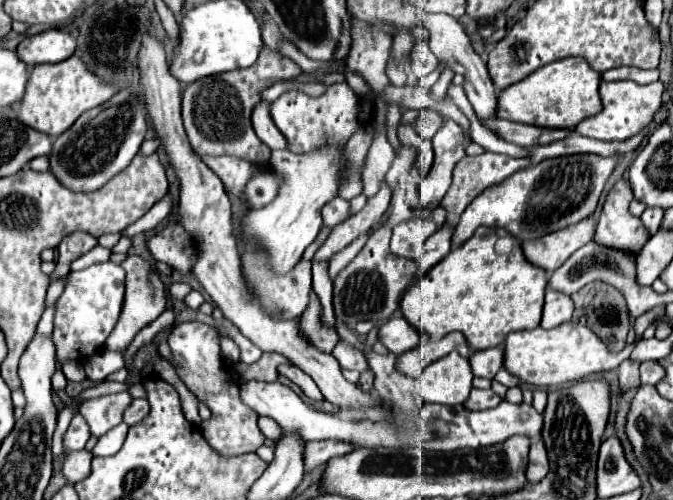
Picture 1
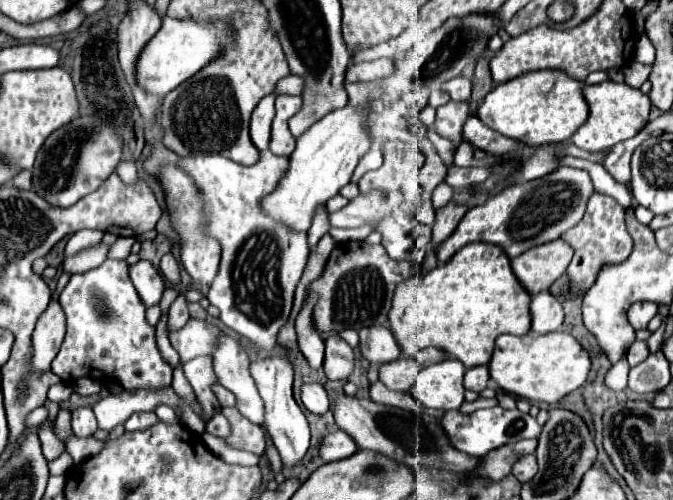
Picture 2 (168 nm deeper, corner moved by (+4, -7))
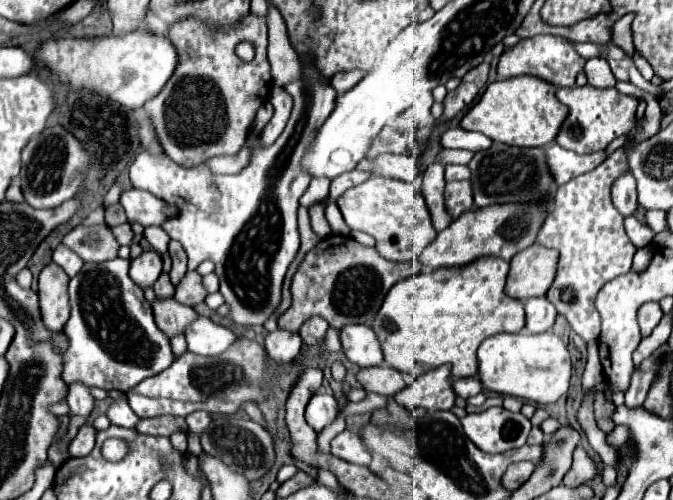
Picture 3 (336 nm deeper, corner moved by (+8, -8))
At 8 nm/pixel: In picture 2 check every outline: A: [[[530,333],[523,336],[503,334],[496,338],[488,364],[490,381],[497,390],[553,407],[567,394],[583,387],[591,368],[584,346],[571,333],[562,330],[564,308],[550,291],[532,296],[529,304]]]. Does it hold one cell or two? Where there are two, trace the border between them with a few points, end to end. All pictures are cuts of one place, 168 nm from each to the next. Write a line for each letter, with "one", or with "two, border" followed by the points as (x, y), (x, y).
A: two, border (561, 330), (542, 334), (530, 333)

